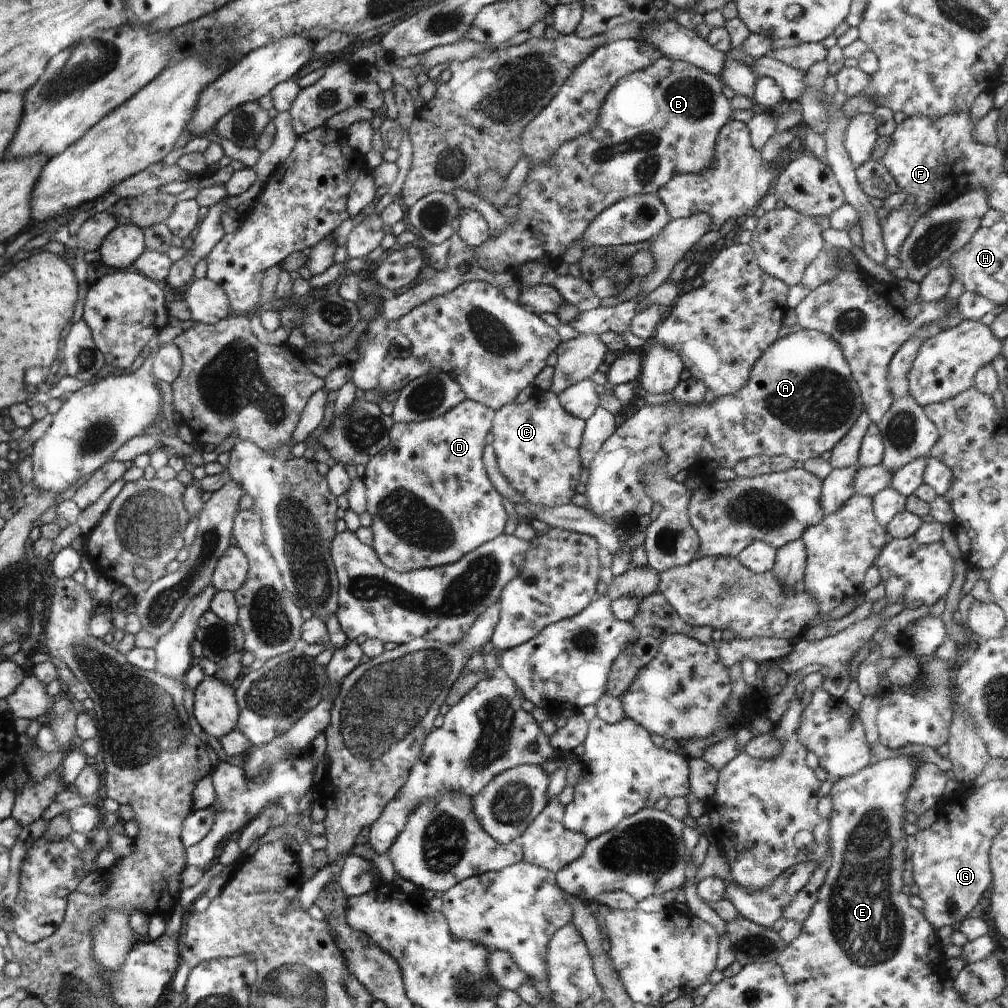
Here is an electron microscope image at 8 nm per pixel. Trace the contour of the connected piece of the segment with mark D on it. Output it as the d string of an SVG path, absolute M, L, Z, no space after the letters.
M465 398L445 415L419 423L392 425L389 430L390 444L370 459L362 477L367 511L373 518L372 548L384 566L405 573L449 565L504 532L509 516L503 498L490 482L482 460L494 415L492 408Z

